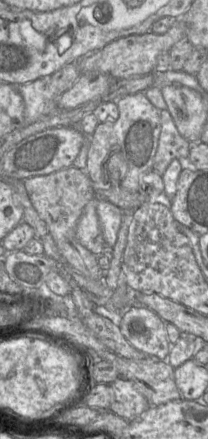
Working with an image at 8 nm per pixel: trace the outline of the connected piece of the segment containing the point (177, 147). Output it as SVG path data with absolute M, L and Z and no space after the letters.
M167 109L160 110L161 131L152 170L162 175L173 159L188 157L192 143L177 130Z

